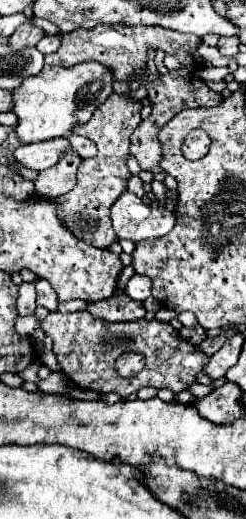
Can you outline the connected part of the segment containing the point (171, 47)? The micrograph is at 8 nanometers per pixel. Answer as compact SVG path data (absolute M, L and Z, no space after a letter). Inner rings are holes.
M99 26L99 28L79 28L79 32L71 32L71 36L61 36L61 46L55 54L45 56L45 64L49 66L63 66L63 68L71 68L75 64L81 62L99 62L103 66L109 68L109 72L113 74L113 78L117 82L139 82L145 84L147 88L147 100L151 102L151 116L145 118L143 122L139 122L139 126L135 128L135 132L131 134L131 154L139 160L141 170L153 170L155 166L159 166L163 150L161 150L161 142L157 138L159 130L181 110L187 108L201 108L201 106L215 106L221 104L221 94L215 94L213 90L207 88L205 82L201 82L201 70L205 68L203 58L197 52L197 46L203 40L199 36L193 34L181 34L175 30L167 30L167 28L159 28L159 26ZM151 50L163 50L165 54L175 56L181 66L177 70L167 70L165 74L157 74L157 80L147 80L149 74L149 52Z

